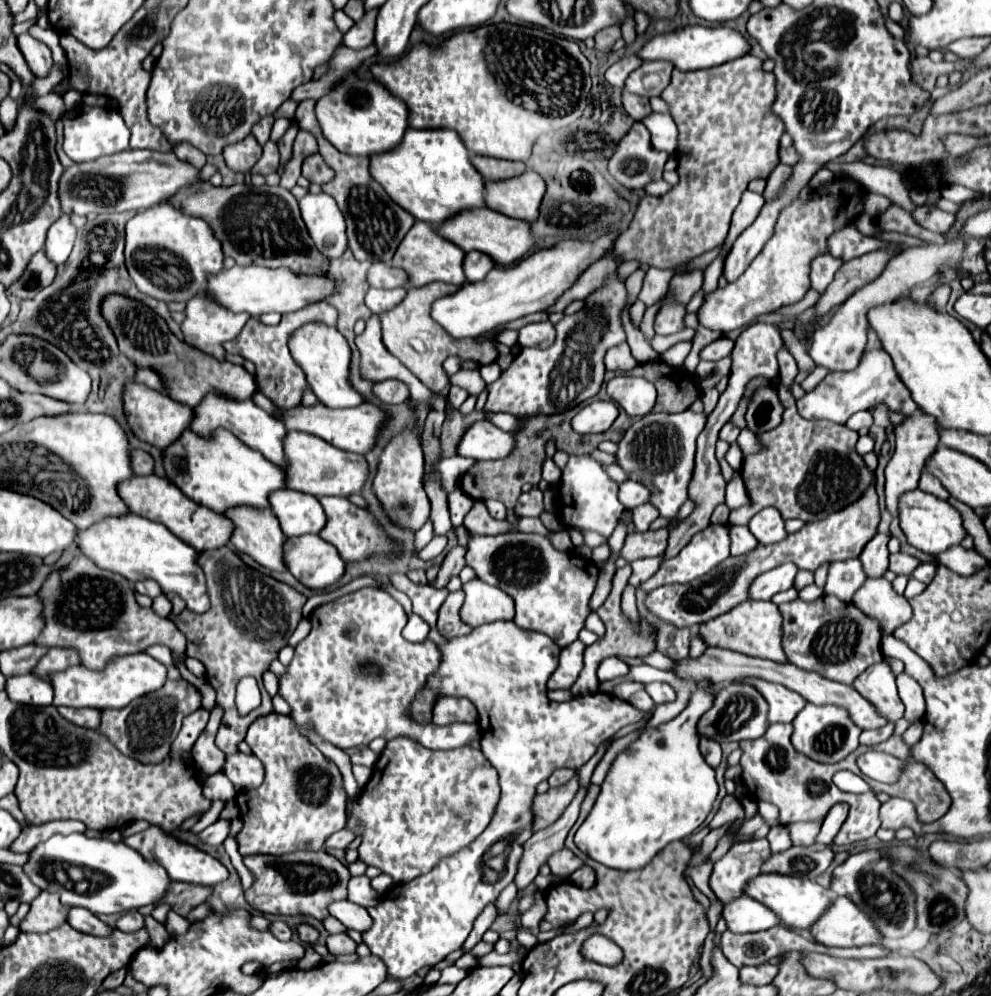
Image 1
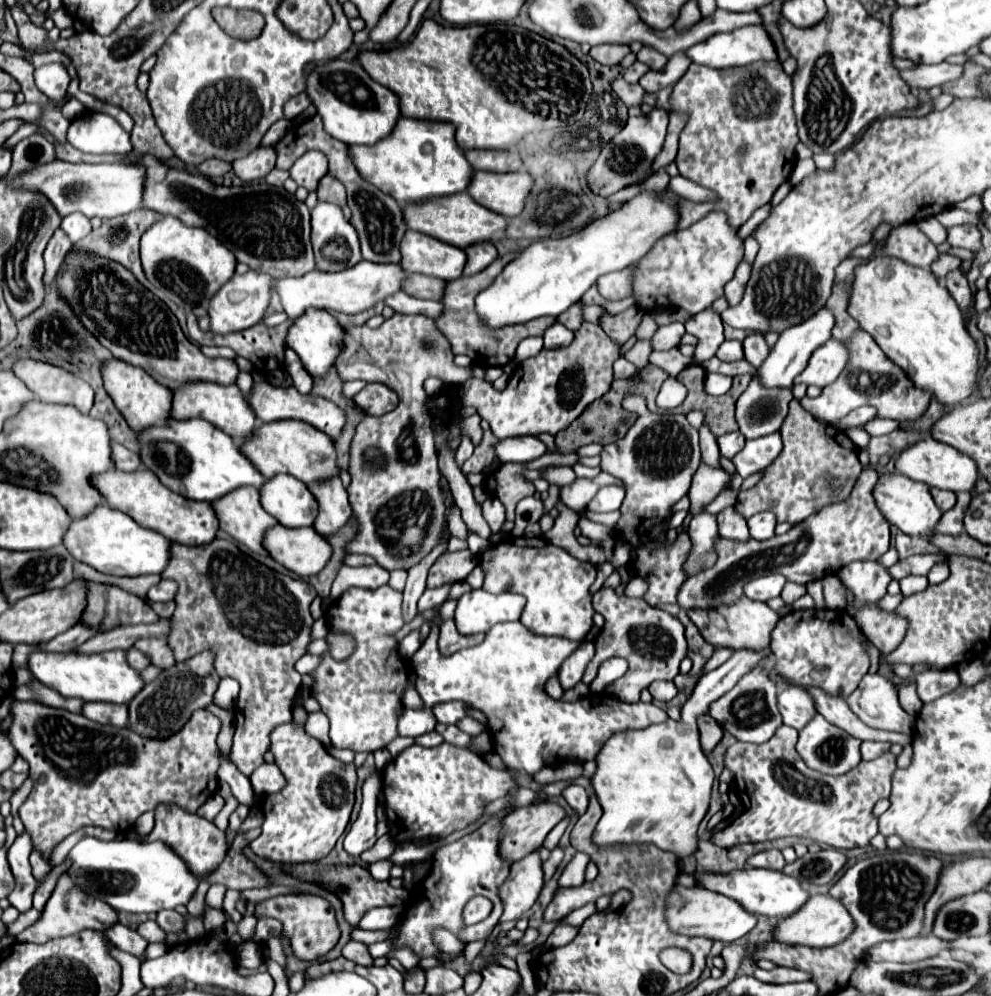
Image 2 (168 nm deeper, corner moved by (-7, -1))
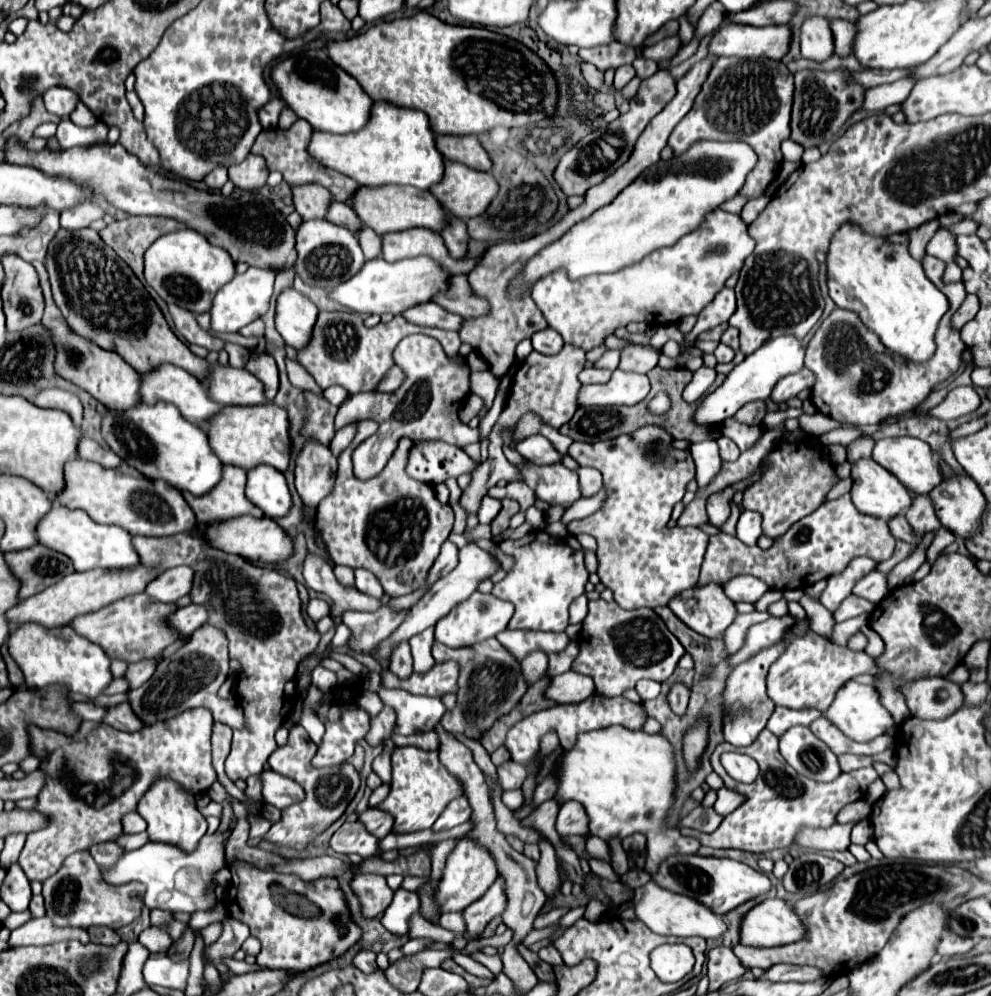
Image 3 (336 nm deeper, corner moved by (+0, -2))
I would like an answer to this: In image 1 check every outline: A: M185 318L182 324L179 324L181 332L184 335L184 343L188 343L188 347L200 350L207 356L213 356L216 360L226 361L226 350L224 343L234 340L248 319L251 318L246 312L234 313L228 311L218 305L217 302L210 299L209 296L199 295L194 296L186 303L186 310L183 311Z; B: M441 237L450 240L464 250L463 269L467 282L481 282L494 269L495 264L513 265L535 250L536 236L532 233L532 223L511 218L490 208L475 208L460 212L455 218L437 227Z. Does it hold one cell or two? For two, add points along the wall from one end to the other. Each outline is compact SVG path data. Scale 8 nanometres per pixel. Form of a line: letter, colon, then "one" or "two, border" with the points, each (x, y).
A: one
B: two, border (466, 253), (472, 250), (481, 251), (495, 263)

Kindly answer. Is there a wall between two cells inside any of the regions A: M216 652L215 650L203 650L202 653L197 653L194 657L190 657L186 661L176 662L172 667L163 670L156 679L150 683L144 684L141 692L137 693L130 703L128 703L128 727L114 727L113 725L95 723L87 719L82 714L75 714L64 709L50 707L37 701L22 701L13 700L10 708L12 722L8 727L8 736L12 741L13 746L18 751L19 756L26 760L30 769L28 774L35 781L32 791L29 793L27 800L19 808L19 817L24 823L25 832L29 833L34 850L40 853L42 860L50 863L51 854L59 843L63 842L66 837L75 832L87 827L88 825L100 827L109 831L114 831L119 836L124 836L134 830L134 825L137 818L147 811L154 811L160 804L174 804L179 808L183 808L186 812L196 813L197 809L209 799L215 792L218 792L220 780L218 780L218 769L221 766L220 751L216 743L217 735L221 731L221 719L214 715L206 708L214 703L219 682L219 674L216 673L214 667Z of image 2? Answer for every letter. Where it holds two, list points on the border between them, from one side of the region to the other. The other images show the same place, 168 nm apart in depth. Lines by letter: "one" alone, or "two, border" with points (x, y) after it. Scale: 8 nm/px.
A: two, border (205, 708), (197, 708), (178, 731), (164, 739), (152, 739), (142, 736), (127, 727)

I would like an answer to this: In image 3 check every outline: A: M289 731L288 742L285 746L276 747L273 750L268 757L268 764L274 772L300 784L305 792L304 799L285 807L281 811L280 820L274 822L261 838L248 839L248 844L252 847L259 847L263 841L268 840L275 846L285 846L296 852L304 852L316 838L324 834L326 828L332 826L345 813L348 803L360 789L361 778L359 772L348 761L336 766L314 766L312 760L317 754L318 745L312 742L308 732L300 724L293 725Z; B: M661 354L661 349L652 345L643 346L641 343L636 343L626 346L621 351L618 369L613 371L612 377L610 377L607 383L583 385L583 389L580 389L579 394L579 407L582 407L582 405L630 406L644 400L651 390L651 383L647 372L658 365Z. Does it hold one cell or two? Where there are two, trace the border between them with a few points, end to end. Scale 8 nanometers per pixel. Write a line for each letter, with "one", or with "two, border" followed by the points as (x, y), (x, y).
A: one
B: two, border (618, 367), (632, 371), (646, 375)

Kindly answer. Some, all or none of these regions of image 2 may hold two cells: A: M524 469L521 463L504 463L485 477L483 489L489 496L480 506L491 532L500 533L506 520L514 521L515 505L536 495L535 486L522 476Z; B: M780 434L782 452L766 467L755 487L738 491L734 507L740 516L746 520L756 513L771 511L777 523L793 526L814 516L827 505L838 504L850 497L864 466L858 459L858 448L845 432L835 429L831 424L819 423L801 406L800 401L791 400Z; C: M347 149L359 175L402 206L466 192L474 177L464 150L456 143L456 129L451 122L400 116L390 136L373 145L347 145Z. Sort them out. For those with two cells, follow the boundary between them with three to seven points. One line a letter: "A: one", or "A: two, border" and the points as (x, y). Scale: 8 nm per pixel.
A: two, border (489, 495), (493, 495), (503, 505), (506, 519)
B: one
C: one

